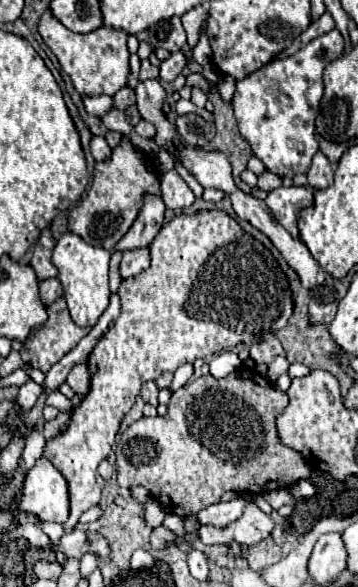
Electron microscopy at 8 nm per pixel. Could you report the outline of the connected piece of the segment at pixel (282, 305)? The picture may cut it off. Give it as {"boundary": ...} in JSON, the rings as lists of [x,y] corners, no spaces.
{"boundary":[[[203,209],[193,215],[181,213],[165,223],[151,243],[151,267],[135,277],[123,279],[119,297],[121,315],[113,323],[113,329],[109,329],[109,333],[105,333],[105,337],[91,351],[87,361],[91,371],[91,389],[81,405],[73,409],[69,427],[59,437],[49,441],[43,453],[55,463],[69,483],[71,515],[63,523],[65,531],[73,531],[81,513],[99,503],[101,487],[95,481],[97,465],[109,457],[119,423],[135,403],[145,381],[157,379],[165,371],[175,373],[177,367],[193,363],[197,357],[211,357],[241,343],[247,347],[261,343],[277,329],[285,327],[289,315],[293,313],[293,293],[289,289],[289,279],[271,251],[245,233],[241,225],[221,209]]]}

